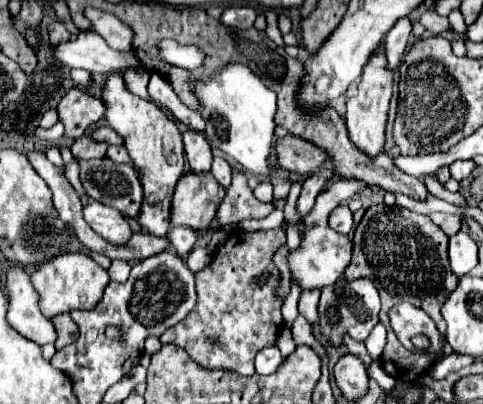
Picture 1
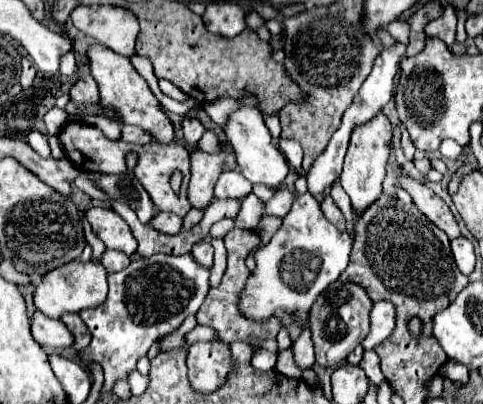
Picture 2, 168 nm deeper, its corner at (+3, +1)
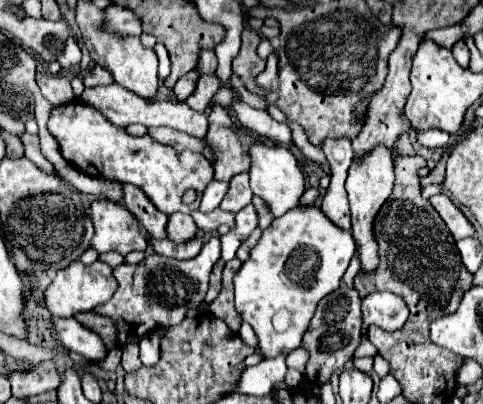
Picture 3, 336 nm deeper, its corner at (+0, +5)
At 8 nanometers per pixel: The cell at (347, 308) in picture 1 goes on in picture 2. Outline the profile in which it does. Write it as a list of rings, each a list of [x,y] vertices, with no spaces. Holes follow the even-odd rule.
[[[336,280],[318,296],[310,310],[310,332],[312,332],[312,342],[316,350],[316,364],[328,368],[328,366],[338,366],[346,360],[346,356],[366,338],[368,328],[370,328],[370,310],[372,310],[372,300],[366,296],[364,288],[358,288],[358,284],[342,282]]]

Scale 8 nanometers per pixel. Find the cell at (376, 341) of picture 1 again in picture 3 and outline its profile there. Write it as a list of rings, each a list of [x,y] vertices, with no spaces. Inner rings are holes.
[[[375,292],[363,298],[363,332],[367,332],[371,324],[377,324],[387,332],[395,332],[403,328],[407,316],[409,308],[397,294]]]

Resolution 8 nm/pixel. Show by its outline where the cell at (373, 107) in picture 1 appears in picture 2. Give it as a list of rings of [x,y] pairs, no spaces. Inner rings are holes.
[[[378,114],[374,116],[374,120],[370,120],[370,124],[362,124],[362,128],[356,128],[354,136],[350,138],[350,148],[346,152],[340,184],[350,196],[352,208],[358,216],[382,194],[382,182],[386,176],[386,164],[390,158],[390,140],[392,140],[392,126],[384,114]]]

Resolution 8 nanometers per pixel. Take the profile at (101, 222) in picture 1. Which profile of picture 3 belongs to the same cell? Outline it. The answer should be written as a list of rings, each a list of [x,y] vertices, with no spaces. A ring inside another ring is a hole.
[[[95,200],[91,204],[91,220],[95,226],[91,246],[97,252],[115,250],[125,256],[127,252],[143,252],[147,248],[147,238],[139,230],[139,222],[123,204],[111,200]]]

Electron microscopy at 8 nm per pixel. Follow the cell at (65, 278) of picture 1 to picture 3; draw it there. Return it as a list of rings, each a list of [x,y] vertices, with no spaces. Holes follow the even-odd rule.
[[[75,260],[73,264],[69,264],[69,268],[63,268],[61,272],[55,274],[51,286],[45,290],[45,304],[55,318],[69,318],[77,312],[87,312],[99,304],[105,304],[107,300],[111,300],[115,290],[117,290],[117,280],[113,278],[109,264],[97,260],[85,266],[81,260]]]

